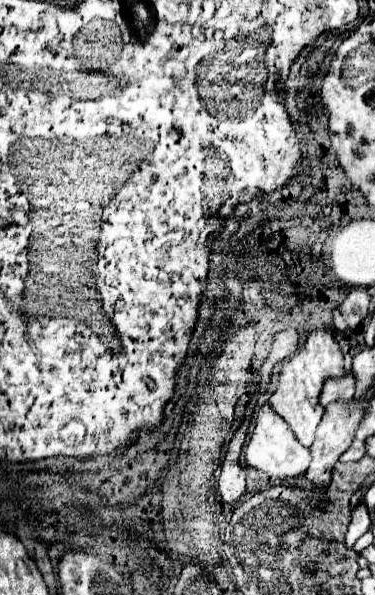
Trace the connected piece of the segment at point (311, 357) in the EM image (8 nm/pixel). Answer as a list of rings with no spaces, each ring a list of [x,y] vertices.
[[[320,325],[308,331],[308,337],[300,349],[282,363],[280,369],[280,379],[278,379],[278,389],[270,395],[270,405],[272,409],[290,425],[290,429],[296,433],[298,441],[304,447],[310,447],[314,441],[314,431],[322,419],[324,407],[318,403],[318,395],[322,391],[322,383],[328,375],[342,375],[344,371],[344,361],[342,361],[342,351],[336,339],[336,331]]]

